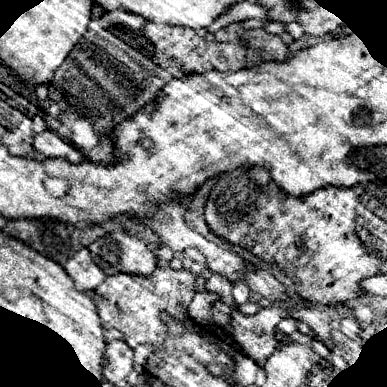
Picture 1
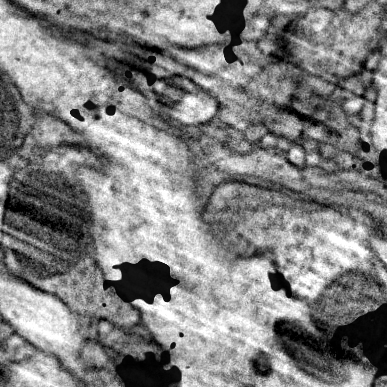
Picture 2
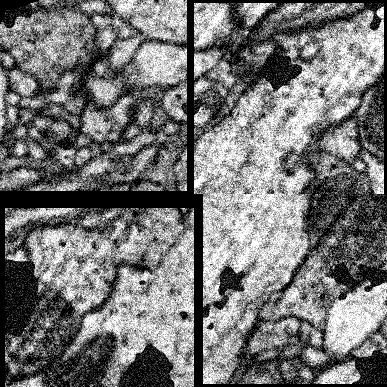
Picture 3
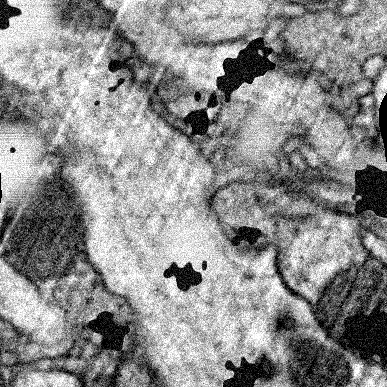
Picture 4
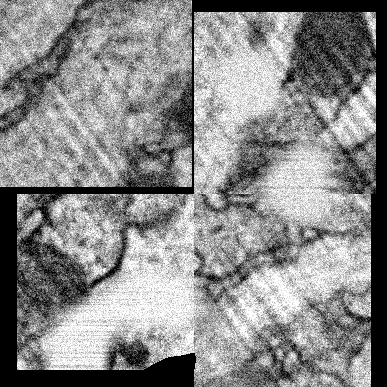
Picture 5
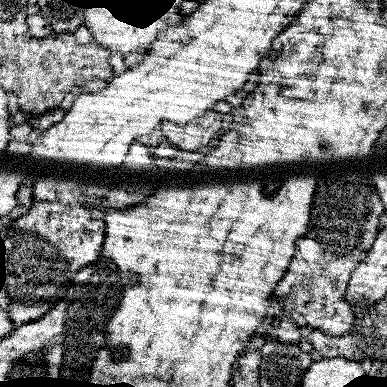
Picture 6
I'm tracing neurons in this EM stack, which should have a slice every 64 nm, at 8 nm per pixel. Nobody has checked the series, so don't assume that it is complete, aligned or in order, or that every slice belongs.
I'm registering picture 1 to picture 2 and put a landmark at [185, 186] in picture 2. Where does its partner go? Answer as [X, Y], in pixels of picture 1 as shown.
[183, 194]

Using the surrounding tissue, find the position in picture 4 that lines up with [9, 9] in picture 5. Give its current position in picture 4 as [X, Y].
[182, 16]

